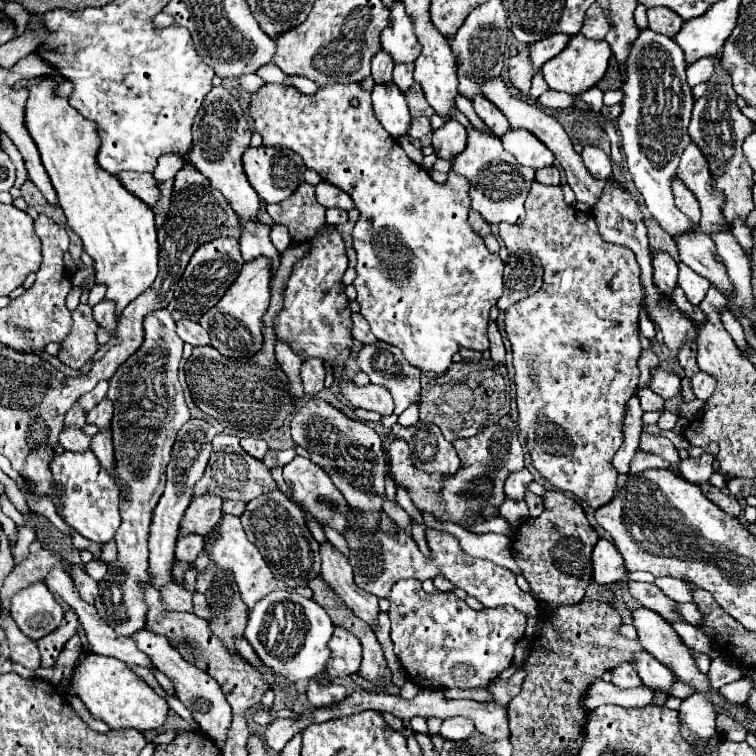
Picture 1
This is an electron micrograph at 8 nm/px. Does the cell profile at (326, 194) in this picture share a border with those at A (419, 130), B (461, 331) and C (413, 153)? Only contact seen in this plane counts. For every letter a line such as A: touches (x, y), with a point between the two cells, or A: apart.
A: apart
B: touches (341, 189)
C: apart

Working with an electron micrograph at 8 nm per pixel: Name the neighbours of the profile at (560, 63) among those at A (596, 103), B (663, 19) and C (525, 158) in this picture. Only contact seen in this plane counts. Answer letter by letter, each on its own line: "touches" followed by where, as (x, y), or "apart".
A: touches (588, 88)
B: apart
C: apart

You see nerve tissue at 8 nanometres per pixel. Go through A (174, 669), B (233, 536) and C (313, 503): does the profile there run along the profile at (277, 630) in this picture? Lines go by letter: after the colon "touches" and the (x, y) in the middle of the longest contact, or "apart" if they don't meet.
A: apart
B: touches (261, 598)
C: apart

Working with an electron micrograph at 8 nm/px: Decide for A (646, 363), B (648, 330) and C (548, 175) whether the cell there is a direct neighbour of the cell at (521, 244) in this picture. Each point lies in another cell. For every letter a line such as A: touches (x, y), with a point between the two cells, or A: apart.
A: touches (638, 368)
B: touches (638, 319)
C: touches (546, 183)

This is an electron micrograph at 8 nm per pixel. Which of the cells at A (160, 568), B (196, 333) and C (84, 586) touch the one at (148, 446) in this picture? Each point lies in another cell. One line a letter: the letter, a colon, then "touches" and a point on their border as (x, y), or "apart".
A: touches (158, 501)
B: touches (178, 334)
C: touches (96, 592)

